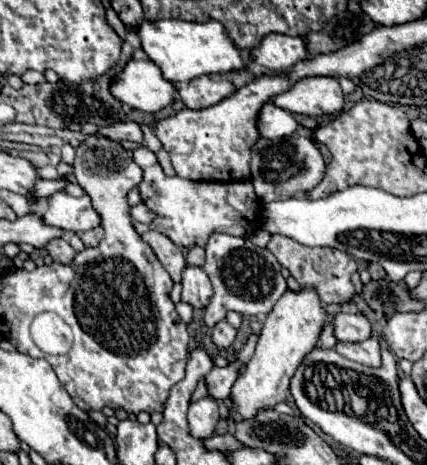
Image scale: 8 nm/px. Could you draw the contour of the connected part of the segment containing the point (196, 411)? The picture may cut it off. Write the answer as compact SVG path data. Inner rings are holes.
M204 396L190 404L188 408L188 424L190 432L196 438L208 438L214 434L216 424L220 420L218 400L212 400L212 396Z

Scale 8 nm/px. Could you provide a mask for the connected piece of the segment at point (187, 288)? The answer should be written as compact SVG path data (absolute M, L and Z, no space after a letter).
M186 266L182 274L182 300L192 308L204 308L212 296L212 284L208 274L200 266Z

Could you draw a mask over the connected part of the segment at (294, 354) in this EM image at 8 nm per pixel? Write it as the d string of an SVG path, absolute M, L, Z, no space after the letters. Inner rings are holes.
M302 288L300 292L286 290L286 294L274 304L272 312L266 316L256 352L246 364L246 370L238 376L238 380L232 386L232 394L230 394L232 422L252 420L256 412L264 408L274 408L278 402L286 402L290 398L288 392L290 378L294 376L304 356L312 352L312 348L316 348L324 320L326 320L324 304L320 302L314 290L306 290L306 288Z

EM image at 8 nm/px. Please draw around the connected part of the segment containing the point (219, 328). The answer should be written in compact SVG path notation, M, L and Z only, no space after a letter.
M226 318L220 320L212 330L212 340L220 348L228 348L234 342L234 338L236 338L236 328Z

